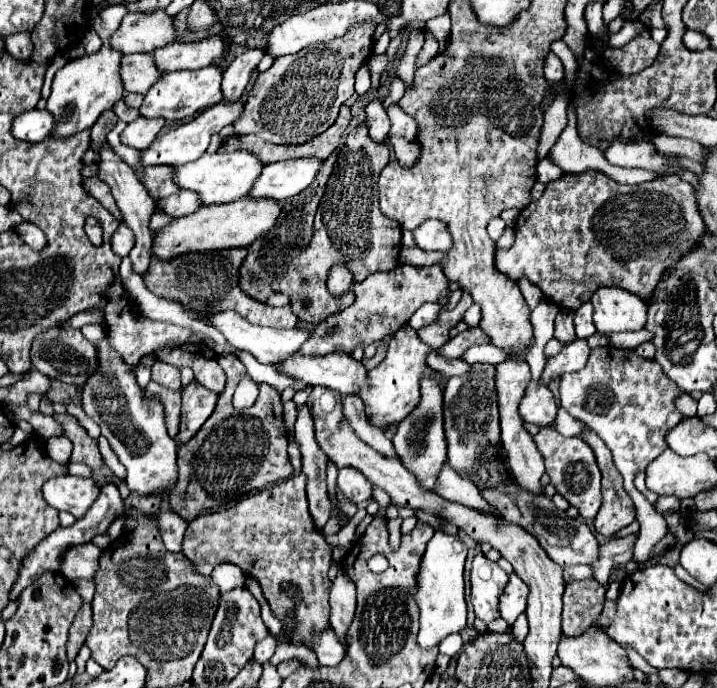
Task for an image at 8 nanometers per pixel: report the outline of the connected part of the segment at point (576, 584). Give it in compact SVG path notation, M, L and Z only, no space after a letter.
M596 579L572 581L564 591L564 611L562 611L562 633L578 635L592 625L604 607L606 589Z

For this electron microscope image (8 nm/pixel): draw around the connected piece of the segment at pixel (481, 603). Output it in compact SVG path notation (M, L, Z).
M478 553L472 561L472 593L470 601L474 605L474 613L486 625L500 617L500 593L504 593L504 585L508 585L508 573L498 567L498 563L486 559L484 553Z

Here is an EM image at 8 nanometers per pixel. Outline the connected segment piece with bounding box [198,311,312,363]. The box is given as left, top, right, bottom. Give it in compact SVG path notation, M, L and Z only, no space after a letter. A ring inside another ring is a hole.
M224 311L224 313L216 313L216 315L198 315L202 321L206 321L208 325L214 325L236 349L244 349L250 351L260 363L280 363L284 361L284 357L296 353L310 337L312 331L310 329L272 329L272 327L258 327L258 325L250 325L244 317L240 317L234 311Z

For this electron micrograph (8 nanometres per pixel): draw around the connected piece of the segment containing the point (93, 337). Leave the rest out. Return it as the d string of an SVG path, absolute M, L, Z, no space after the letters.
M97 324L84 325L84 327L82 327L82 335L84 335L88 341L98 343L98 341L104 339L104 329Z

